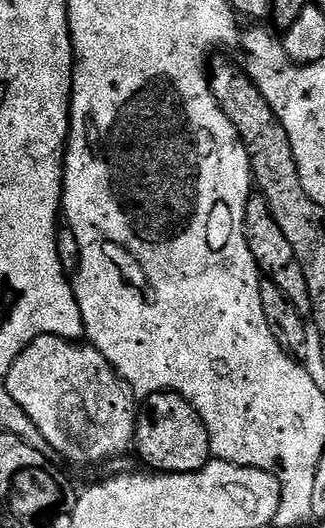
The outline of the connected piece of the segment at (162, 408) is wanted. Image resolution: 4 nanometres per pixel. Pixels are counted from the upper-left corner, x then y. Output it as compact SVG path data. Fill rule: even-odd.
M158 391L142 400L135 421L133 451L143 458L147 466L144 468L164 475L200 471L213 459L209 429L205 429L205 421L201 421L197 409L176 391Z

